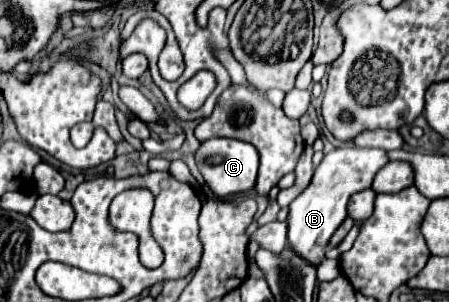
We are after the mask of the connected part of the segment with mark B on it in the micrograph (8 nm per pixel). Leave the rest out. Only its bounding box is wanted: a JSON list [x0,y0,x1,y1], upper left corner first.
[288,149,386,267]

